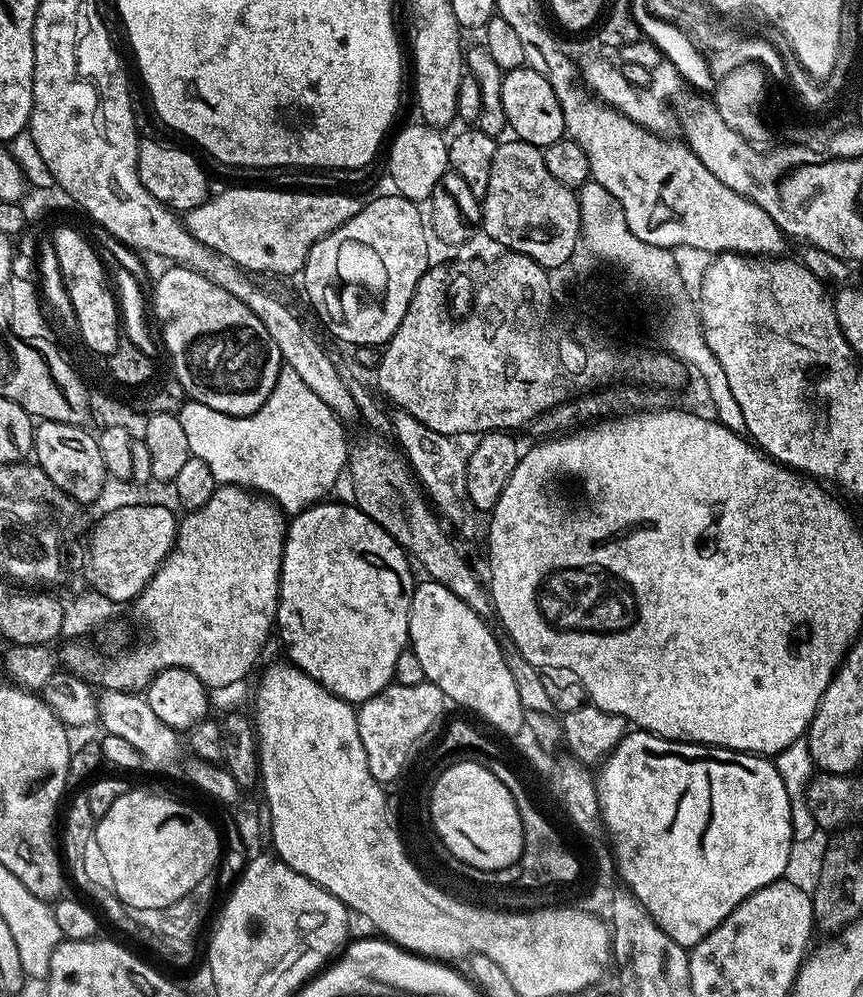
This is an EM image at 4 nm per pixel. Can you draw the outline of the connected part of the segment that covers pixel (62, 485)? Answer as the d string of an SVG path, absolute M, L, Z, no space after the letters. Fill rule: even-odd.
M41 420L35 425L32 434L32 450L35 463L50 478L54 487L83 506L92 506L98 494L102 494L102 486L109 474L102 462L102 450L98 450L96 436L86 429L79 424Z

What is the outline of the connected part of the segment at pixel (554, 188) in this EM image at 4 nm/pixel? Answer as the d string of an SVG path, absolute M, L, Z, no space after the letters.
M505 139L497 143L494 162L490 162L490 186L486 186L486 194L482 198L482 232L490 239L497 240L501 244L501 249L521 252L544 268L561 266L574 254L582 240L580 202L577 193L562 186L558 178L550 175L550 170L546 170L541 149L535 148L533 144L527 144L524 140Z

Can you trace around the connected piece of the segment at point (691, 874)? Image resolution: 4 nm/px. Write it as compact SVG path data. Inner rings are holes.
M632 730L620 739L607 760L599 765L594 779L603 827L612 835L610 844L614 849L619 879L641 900L642 906L657 926L684 949L690 950L702 942L702 938L706 938L706 934L710 934L710 930L722 923L750 894L754 894L754 890L762 890L762 886L770 886L783 877L794 843L790 822L792 803L786 794L782 774L778 774L775 763L769 757L753 756L751 752L735 752L729 748L711 748L709 744L682 744L678 740L655 736L652 732Z

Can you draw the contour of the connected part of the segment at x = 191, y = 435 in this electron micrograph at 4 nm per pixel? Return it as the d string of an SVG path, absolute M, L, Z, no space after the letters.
M287 366L281 367L278 374L278 382L274 382L274 390L270 390L270 398L266 398L266 402L254 414L249 416L231 416L230 414L222 414L218 410L210 410L210 406L206 406L202 402L188 398L183 401L185 404L178 408L178 415L182 422L182 430L186 434L186 442L190 442L190 450L193 456L202 458L202 462L206 462L206 466L210 466L210 474L214 474L217 485L233 484L239 488L249 489L257 494L263 494L285 514L295 514L301 512L303 508L309 508L312 504L323 501L324 496L336 484L339 476L343 477L346 472L348 463L348 450L350 447L350 439L344 434L345 425L340 417L334 414L334 410L330 410L330 406L326 406L326 402L322 402L322 398L318 398L318 394L314 394L314 390L310 390L310 386L306 386L306 382L302 382L298 370L290 370Z

